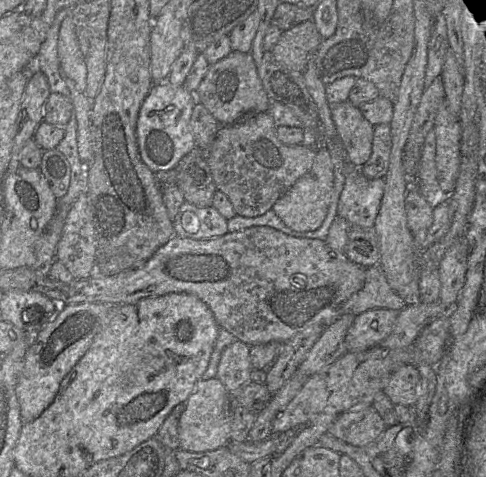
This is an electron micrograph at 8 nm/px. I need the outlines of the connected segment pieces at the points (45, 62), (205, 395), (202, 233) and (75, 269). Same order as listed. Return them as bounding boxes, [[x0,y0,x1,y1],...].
[[34,8,71,99],[178,378,231,452],[172,201,228,239],[56,192,97,280]]

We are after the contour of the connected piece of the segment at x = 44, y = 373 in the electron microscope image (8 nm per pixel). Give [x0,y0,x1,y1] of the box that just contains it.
[15,302,121,423]

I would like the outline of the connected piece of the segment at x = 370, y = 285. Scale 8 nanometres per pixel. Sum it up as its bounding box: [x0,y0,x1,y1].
[343,264,404,314]

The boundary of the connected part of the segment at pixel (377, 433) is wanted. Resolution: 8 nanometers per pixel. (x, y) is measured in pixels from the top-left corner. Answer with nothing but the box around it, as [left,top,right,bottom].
[326,404,387,447]

